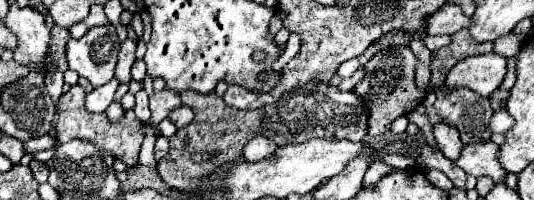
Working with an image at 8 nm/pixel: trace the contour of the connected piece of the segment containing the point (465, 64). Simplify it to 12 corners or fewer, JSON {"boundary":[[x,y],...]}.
{"boundary":[[497,53],[467,57],[447,75],[447,87],[489,97],[505,79]]}

